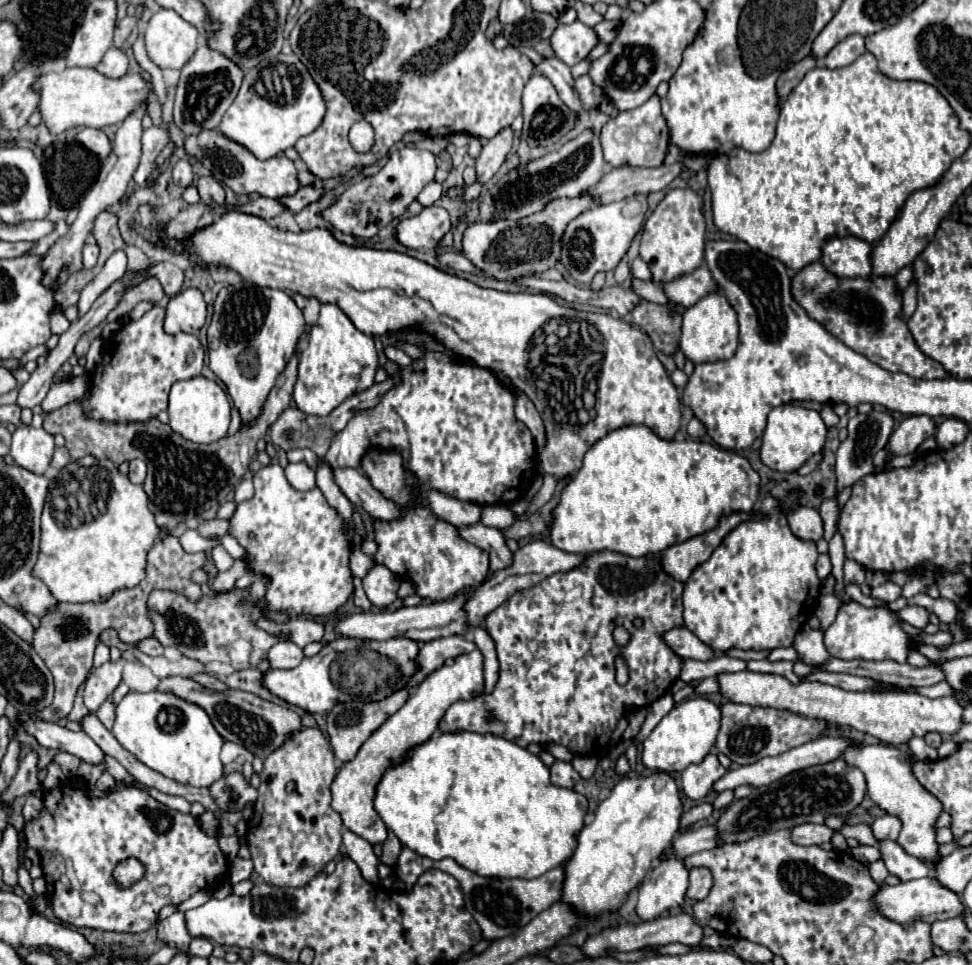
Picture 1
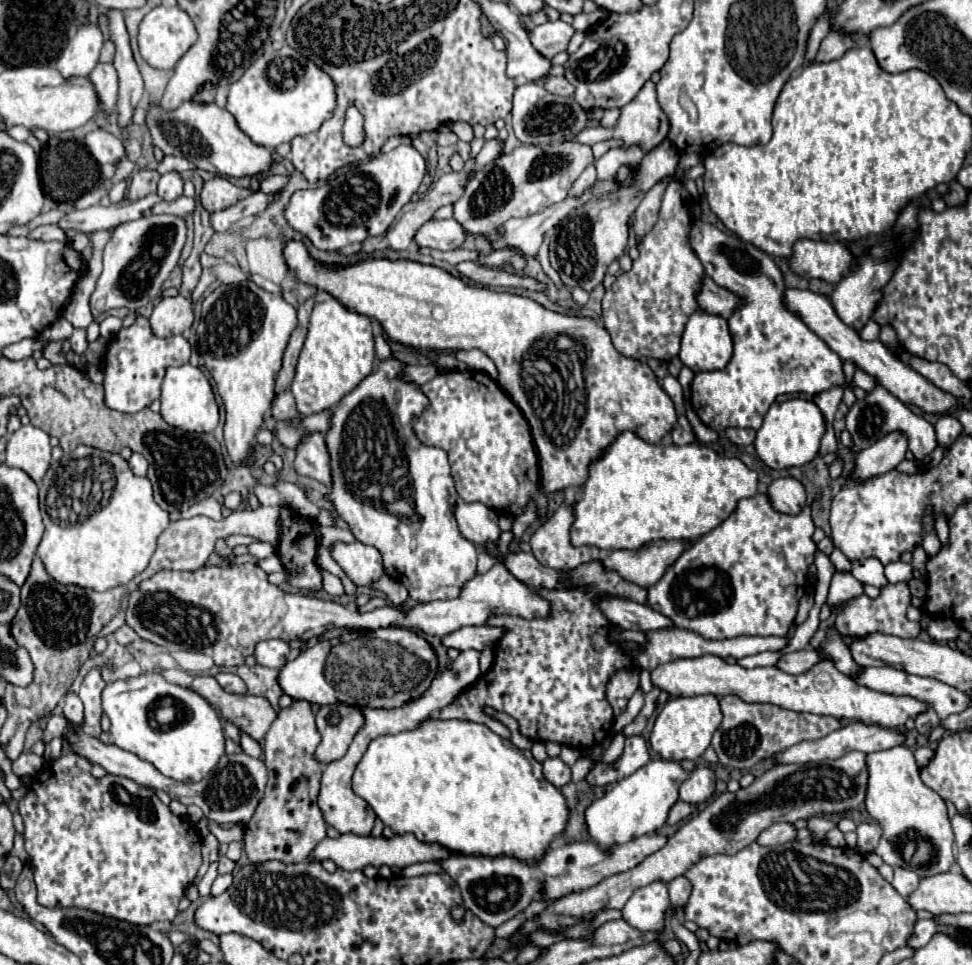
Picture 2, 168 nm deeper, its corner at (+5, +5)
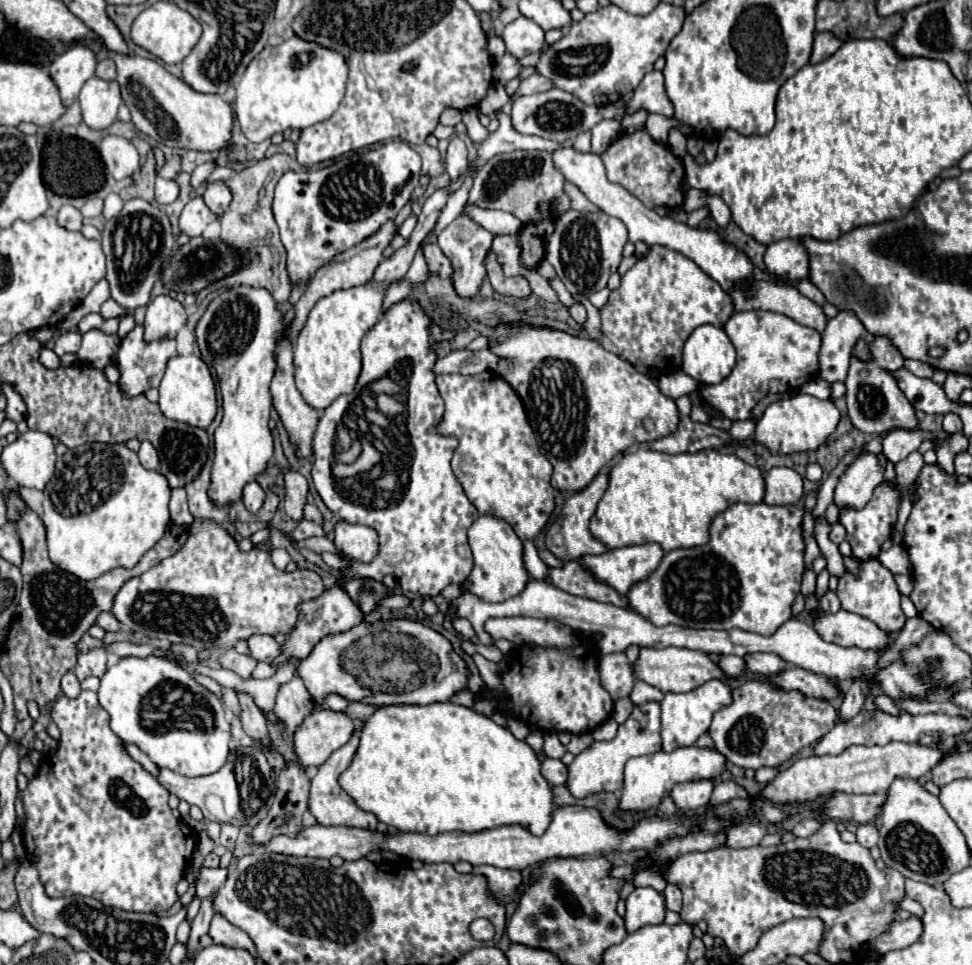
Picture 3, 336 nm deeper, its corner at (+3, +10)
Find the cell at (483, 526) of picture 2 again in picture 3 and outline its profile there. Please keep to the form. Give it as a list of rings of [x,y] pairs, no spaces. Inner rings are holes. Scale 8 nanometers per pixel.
[[[479,515],[469,527],[469,545],[475,555],[475,565],[469,575],[471,585],[465,591],[479,595],[483,601],[505,601],[523,591],[529,573],[523,567],[523,545],[513,527],[499,517]]]

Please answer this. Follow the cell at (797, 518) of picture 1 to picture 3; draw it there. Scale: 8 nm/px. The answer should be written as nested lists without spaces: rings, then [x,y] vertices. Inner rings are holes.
[[[773,467],[765,477],[767,505],[795,505],[803,499],[803,477],[789,467]]]

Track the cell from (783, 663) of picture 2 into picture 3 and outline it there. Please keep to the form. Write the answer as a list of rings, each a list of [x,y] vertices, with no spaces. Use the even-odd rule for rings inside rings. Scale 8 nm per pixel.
[[[753,653],[745,655],[747,661],[747,671],[755,675],[775,675],[781,669],[787,669],[789,663],[785,663],[779,655],[773,653]]]

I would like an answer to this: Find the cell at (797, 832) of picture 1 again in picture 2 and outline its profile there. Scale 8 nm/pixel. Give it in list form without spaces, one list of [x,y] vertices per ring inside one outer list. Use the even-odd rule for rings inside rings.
[[[779,822],[779,824],[773,824],[771,828],[763,830],[759,834],[757,844],[777,846],[777,844],[785,844],[785,842],[791,842],[791,840],[795,840],[795,828],[787,822]]]

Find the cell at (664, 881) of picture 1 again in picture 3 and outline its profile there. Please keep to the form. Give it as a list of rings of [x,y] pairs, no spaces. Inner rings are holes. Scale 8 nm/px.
[[[637,887],[625,901],[625,927],[629,933],[639,931],[645,925],[661,925],[665,919],[665,895],[653,887]]]

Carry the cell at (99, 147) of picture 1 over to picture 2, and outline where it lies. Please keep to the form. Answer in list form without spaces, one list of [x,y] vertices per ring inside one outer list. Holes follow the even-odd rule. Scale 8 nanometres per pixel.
[[[93,130],[85,136],[85,144],[99,164],[119,164],[125,156],[125,148],[117,136],[107,130]]]

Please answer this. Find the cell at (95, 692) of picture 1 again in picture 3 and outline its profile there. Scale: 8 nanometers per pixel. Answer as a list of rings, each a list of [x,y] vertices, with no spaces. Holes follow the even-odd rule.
[[[81,691],[81,695],[77,699],[67,699],[67,697],[57,699],[57,703],[53,705],[53,711],[51,711],[51,721],[61,729],[59,745],[57,745],[57,749],[51,757],[43,759],[35,779],[31,779],[27,789],[23,791],[23,805],[25,805],[25,815],[27,815],[27,821],[25,821],[25,827],[23,827],[25,851],[27,851],[27,859],[39,869],[45,893],[49,897],[65,897],[65,895],[93,897],[93,899],[97,899],[97,901],[101,901],[109,907],[117,907],[117,909],[123,909],[123,911],[163,913],[163,911],[171,909],[173,903],[179,901],[177,883],[183,879],[185,869],[187,869],[187,865],[193,857],[193,851],[197,847],[197,833],[189,825],[185,825],[183,821],[173,817],[171,807],[167,805],[169,791],[165,791],[165,787],[161,787],[151,773],[147,773],[139,763],[135,763],[125,753],[125,749],[121,749],[119,737],[109,727],[109,713],[99,705],[95,691]]]

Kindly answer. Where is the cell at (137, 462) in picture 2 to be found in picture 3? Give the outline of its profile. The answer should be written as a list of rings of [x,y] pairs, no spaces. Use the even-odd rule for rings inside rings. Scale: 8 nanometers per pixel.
[[[149,441],[141,443],[141,449],[139,449],[137,455],[139,455],[139,461],[145,469],[157,469],[159,467],[159,455],[157,455],[155,447]]]

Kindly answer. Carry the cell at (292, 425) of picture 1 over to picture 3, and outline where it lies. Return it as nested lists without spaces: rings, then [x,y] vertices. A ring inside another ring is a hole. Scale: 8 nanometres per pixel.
[[[489,349],[485,351],[451,351],[445,357],[439,357],[435,361],[433,373],[461,373],[461,375],[475,375],[483,371],[495,371],[497,367],[497,355],[493,355]]]

